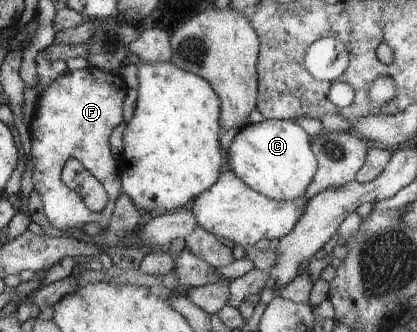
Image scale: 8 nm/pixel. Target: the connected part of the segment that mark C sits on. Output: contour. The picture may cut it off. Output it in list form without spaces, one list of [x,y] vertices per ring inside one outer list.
[[[263,119],[256,124],[241,128],[228,148],[229,170],[234,172],[256,192],[272,200],[296,200],[304,196],[310,182],[315,178],[318,157],[310,148],[308,134],[296,122]]]

